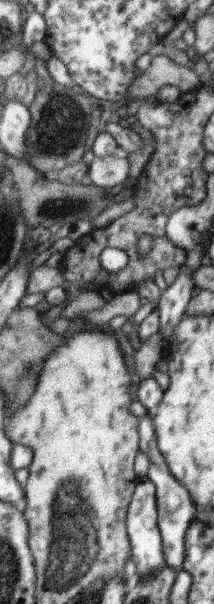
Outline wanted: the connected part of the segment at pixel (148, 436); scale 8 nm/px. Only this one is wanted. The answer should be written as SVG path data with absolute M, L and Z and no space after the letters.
M149 413L139 419L139 428L142 432L142 452L147 454L149 458L148 477L156 486L158 527L161 535L163 556L165 556L165 567L171 566L175 568L175 572L183 571L183 560L185 560L184 540L187 529L191 526L191 522L195 520L197 514L197 506L189 494L189 490L171 474L163 454L157 448L157 434L155 434L155 426L153 426L153 418Z

